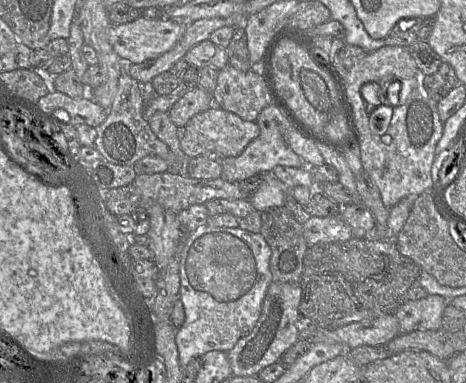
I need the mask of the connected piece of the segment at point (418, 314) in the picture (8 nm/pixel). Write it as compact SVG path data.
M439 295L406 301L396 311L399 322L399 334L416 330L440 330L442 314L450 300Z

